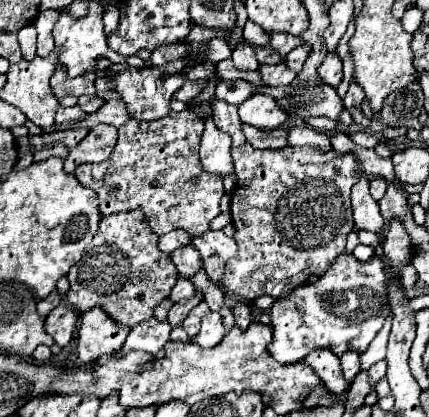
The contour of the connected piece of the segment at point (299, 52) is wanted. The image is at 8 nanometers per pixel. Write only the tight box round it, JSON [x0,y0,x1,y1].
[286,44,310,72]

